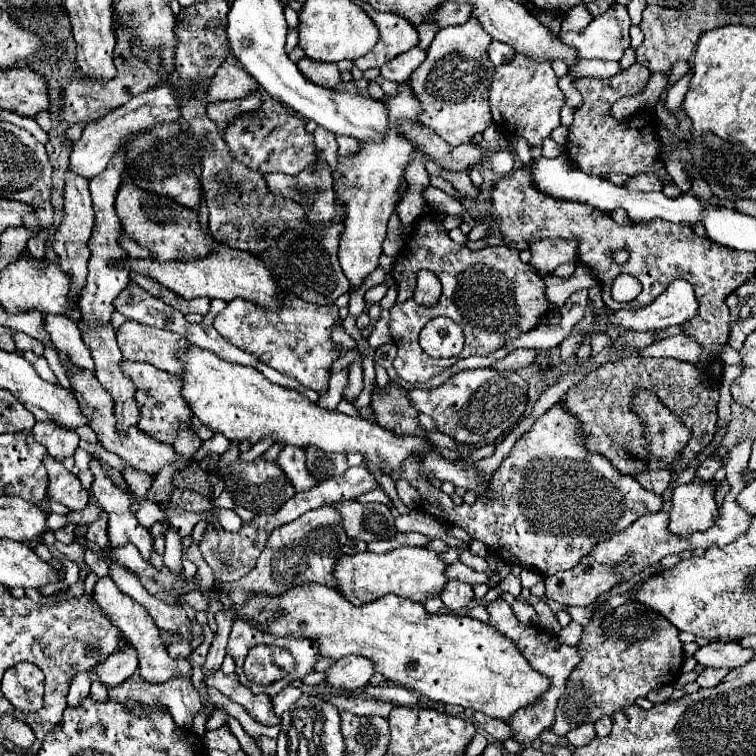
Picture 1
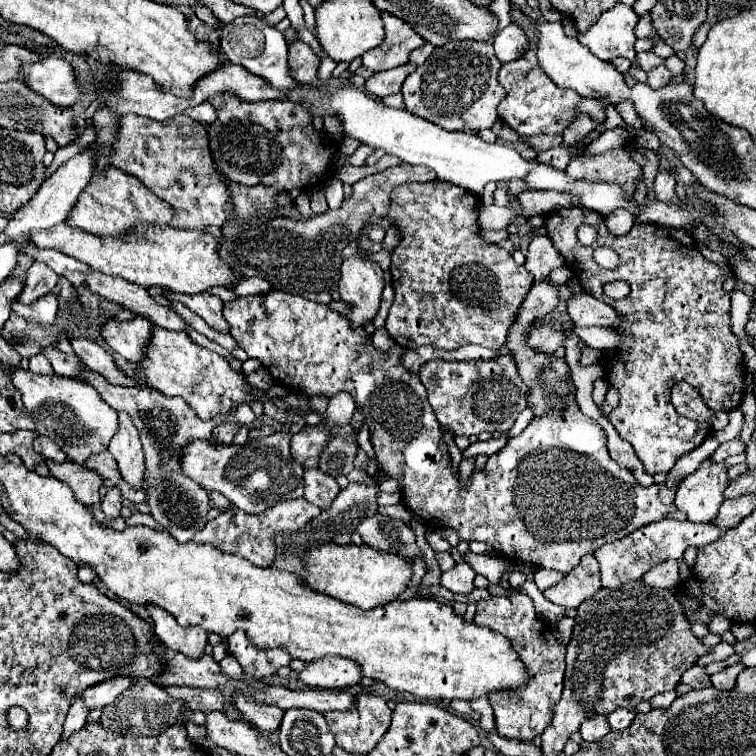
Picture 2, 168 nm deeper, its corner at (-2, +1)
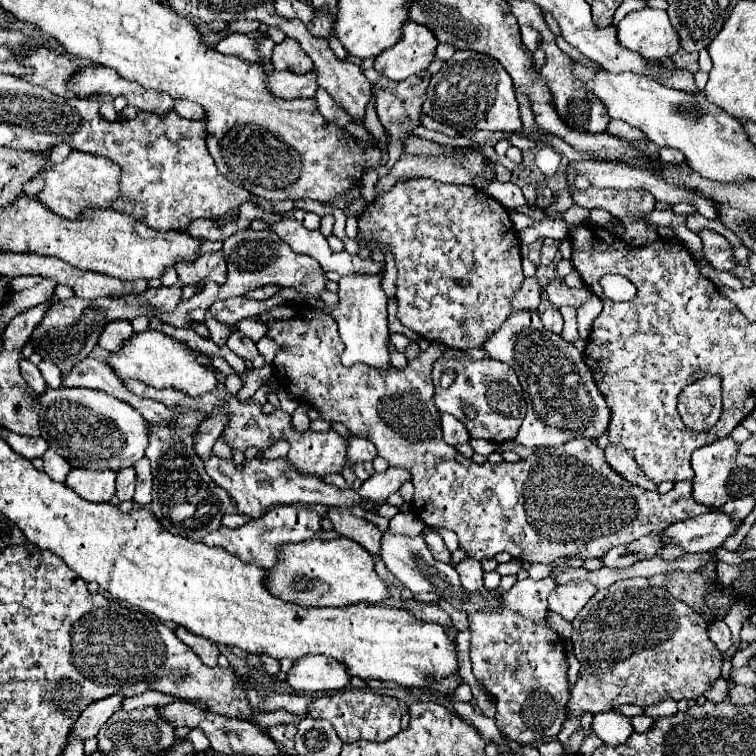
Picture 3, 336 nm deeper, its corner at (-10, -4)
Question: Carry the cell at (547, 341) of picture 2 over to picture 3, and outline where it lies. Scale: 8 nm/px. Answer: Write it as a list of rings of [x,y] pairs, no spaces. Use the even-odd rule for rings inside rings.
[[[548,307],[548,309],[544,309],[542,313],[540,313],[540,319],[542,319],[542,323],[544,323],[544,327],[548,329],[548,331],[554,331],[554,333],[562,333],[562,315],[560,315],[560,311],[558,309],[554,309],[554,307]]]

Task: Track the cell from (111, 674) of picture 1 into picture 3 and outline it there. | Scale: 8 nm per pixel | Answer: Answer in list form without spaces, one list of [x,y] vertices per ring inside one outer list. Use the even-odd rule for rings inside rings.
[[[112,695],[112,697],[100,699],[98,703],[90,703],[90,707],[86,707],[86,711],[82,711],[78,721],[74,723],[72,735],[82,741],[88,737],[96,737],[98,729],[110,719],[110,715],[118,711],[122,701],[124,701],[122,695]]]

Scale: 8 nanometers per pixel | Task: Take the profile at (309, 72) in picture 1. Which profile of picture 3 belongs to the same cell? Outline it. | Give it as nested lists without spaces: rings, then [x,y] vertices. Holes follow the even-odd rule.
[[[286,37],[282,43],[278,43],[270,57],[276,71],[294,71],[294,73],[308,73],[314,69],[312,59],[304,53],[298,41]]]

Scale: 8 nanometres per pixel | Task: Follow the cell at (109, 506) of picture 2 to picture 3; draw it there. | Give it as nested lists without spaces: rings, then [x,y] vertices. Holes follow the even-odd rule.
[[[134,467],[122,469],[118,473],[118,481],[116,481],[116,487],[118,487],[116,497],[118,497],[118,501],[132,501],[134,485],[136,485],[136,471],[134,471]]]

